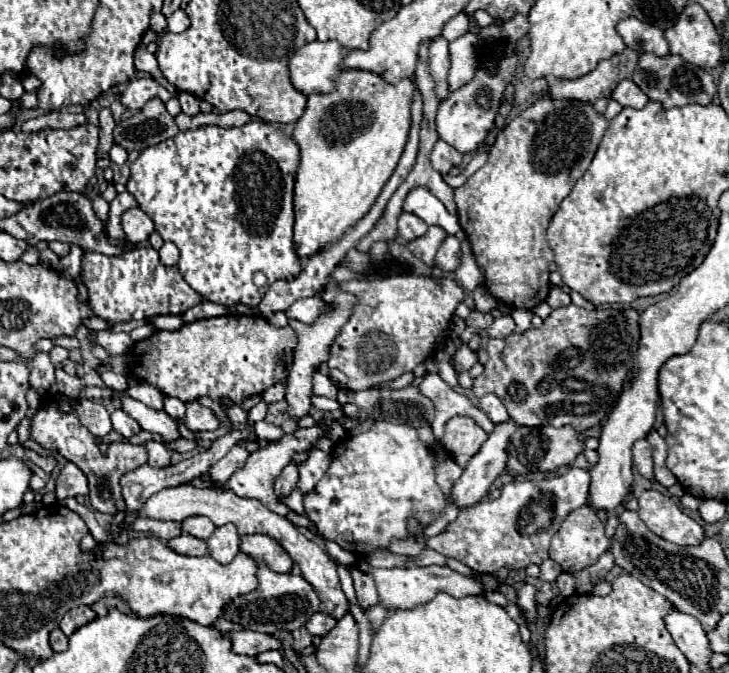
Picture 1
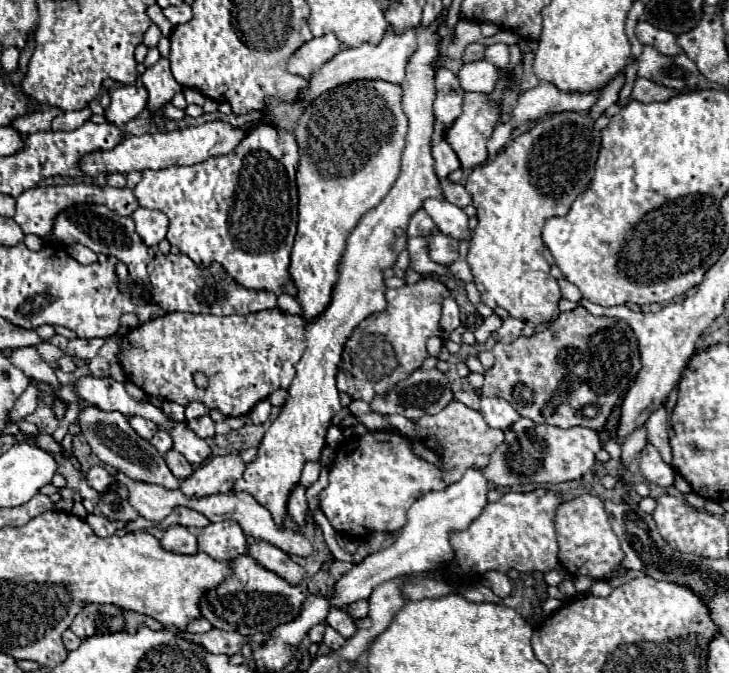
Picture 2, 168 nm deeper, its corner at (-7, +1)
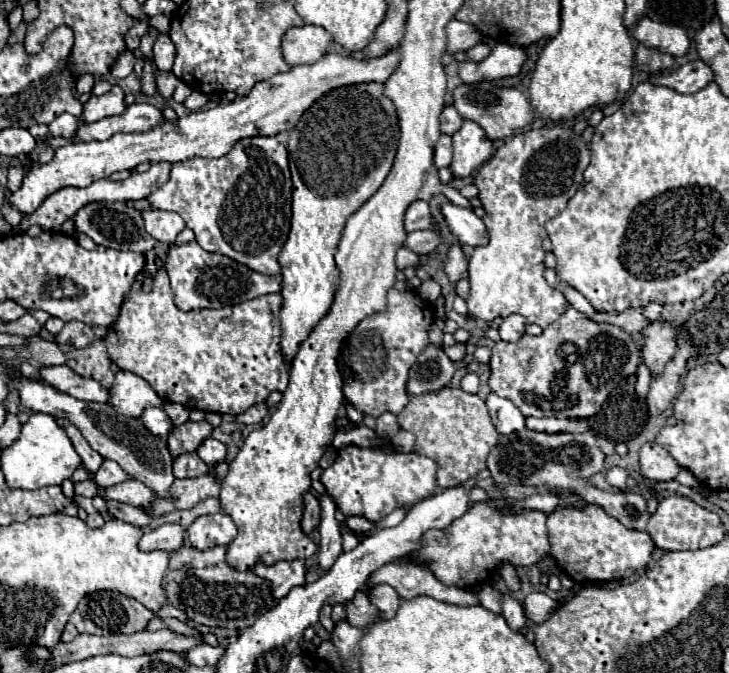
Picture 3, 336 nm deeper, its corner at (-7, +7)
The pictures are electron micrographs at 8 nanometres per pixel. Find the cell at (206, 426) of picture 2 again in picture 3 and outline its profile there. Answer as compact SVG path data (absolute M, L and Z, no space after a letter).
M186 421L178 427L172 429L170 437L168 437L168 451L172 453L172 457L176 459L182 453L192 453L200 447L200 443L210 437L212 433L212 425L206 421L194 423L194 421Z

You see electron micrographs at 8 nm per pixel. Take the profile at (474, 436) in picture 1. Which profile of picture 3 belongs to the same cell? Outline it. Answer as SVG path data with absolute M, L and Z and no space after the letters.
M444 387L432 393L414 395L398 415L398 423L402 429L414 433L414 453L430 457L438 465L436 485L440 489L456 487L476 477L482 469L486 469L486 457L498 443L498 431L490 421L486 403L478 395L462 389Z

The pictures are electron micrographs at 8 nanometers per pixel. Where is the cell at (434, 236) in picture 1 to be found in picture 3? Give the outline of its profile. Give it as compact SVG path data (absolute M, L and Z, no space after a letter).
M400 247L398 253L396 253L396 267L398 267L400 271L404 271L406 267L416 267L416 265L418 265L418 255L412 253L412 251L406 249L406 247Z

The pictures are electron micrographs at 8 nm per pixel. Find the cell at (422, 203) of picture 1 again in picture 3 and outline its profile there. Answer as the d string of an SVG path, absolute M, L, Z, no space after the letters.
M448 203L442 207L442 213L446 217L450 231L460 239L464 247L478 247L488 243L486 225L474 211Z

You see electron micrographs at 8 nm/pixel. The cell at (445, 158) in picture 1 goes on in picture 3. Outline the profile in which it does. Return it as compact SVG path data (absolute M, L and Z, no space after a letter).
M442 135L436 143L436 149L434 149L434 165L438 169L442 169L442 167L448 167L450 161L452 161L452 137Z

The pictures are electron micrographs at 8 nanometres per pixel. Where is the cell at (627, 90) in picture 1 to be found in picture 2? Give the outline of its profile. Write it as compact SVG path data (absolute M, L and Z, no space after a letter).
M636 77L636 83L634 83L634 89L630 93L630 99L634 101L642 101L642 103L652 103L652 101L668 101L672 95L676 95L678 91L674 89L668 89L668 87L662 87L662 85L656 85L652 83L650 79L642 79L642 77Z

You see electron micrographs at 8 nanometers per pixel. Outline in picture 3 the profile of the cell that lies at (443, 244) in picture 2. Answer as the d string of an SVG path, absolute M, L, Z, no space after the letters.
M412 231L404 241L404 247L414 251L416 255L430 255L432 251L436 251L438 245L440 245L440 235L434 231Z

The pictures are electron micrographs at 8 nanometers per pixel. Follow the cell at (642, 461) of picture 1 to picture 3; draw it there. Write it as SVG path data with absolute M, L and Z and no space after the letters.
M646 443L640 449L640 469L642 477L652 481L670 481L680 473L680 465L658 443Z

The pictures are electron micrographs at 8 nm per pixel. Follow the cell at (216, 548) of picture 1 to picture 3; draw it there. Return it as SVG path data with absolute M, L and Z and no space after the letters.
M218 511L214 515L198 517L186 529L186 535L192 547L212 549L214 545L228 545L236 537L236 525L232 517L228 517L224 511Z

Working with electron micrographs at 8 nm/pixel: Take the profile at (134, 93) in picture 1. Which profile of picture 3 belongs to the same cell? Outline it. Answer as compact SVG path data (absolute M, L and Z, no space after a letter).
M114 85L112 91L108 91L102 97L92 95L84 103L84 111L82 111L82 115L78 119L82 123L94 123L94 121L100 121L100 119L110 117L110 115L120 115L120 113L124 113L124 109L126 109L124 91Z

